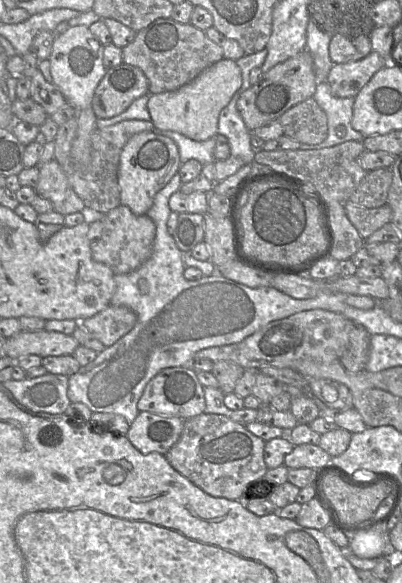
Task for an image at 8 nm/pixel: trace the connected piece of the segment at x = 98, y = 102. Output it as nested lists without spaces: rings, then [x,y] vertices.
[[[122,63],[108,68],[99,82],[91,103],[97,119],[124,112],[137,98],[149,94],[149,82],[143,71]]]

